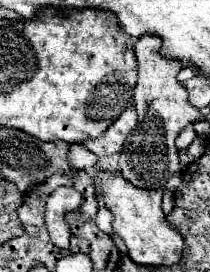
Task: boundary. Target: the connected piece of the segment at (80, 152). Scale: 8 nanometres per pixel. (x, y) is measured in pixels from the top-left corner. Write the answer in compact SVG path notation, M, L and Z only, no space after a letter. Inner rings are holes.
M81 144L70 145L70 152L68 152L68 162L72 162L72 166L76 166L76 170L80 168L94 167L99 158Z

